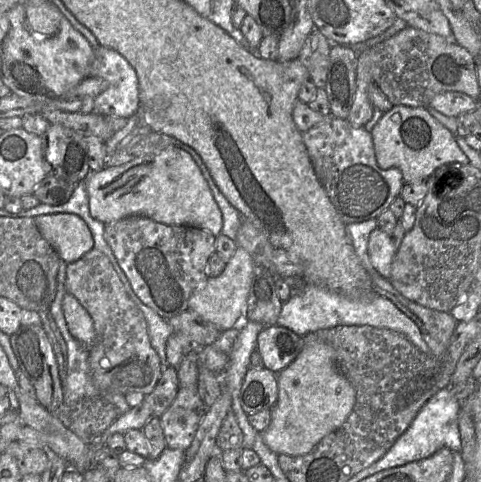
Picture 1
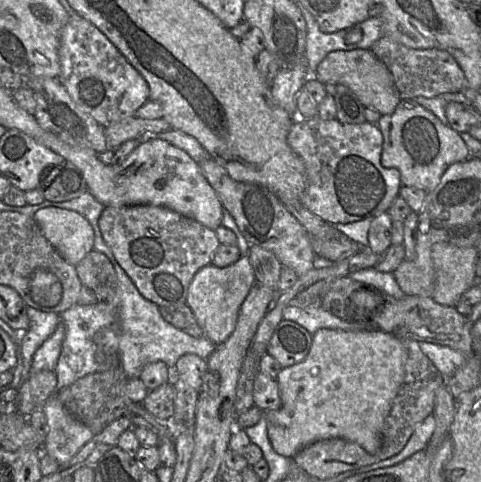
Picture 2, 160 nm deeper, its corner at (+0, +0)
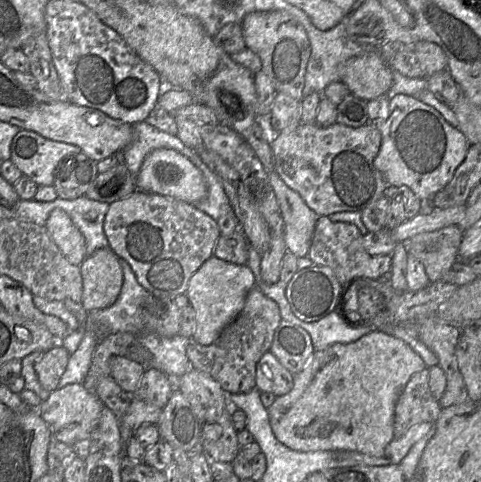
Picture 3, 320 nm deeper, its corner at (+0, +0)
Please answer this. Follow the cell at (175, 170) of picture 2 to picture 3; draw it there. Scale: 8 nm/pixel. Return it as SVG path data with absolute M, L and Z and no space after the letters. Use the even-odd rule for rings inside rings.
M158 148L150 152L135 180L136 189L176 198L195 204L207 196L207 183L201 171L184 155L168 148Z

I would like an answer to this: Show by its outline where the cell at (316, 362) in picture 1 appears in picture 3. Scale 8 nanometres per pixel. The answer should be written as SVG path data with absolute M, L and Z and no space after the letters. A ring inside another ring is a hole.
M374 330L352 343L336 343L325 350L315 351L304 369L294 374L294 385L291 391L285 395L276 397L274 403L268 408L272 431L279 442L299 452L313 452L319 450L356 451L374 457L382 457L386 446L394 438L394 414L400 394L411 377L426 367L421 356L407 343L380 330Z

